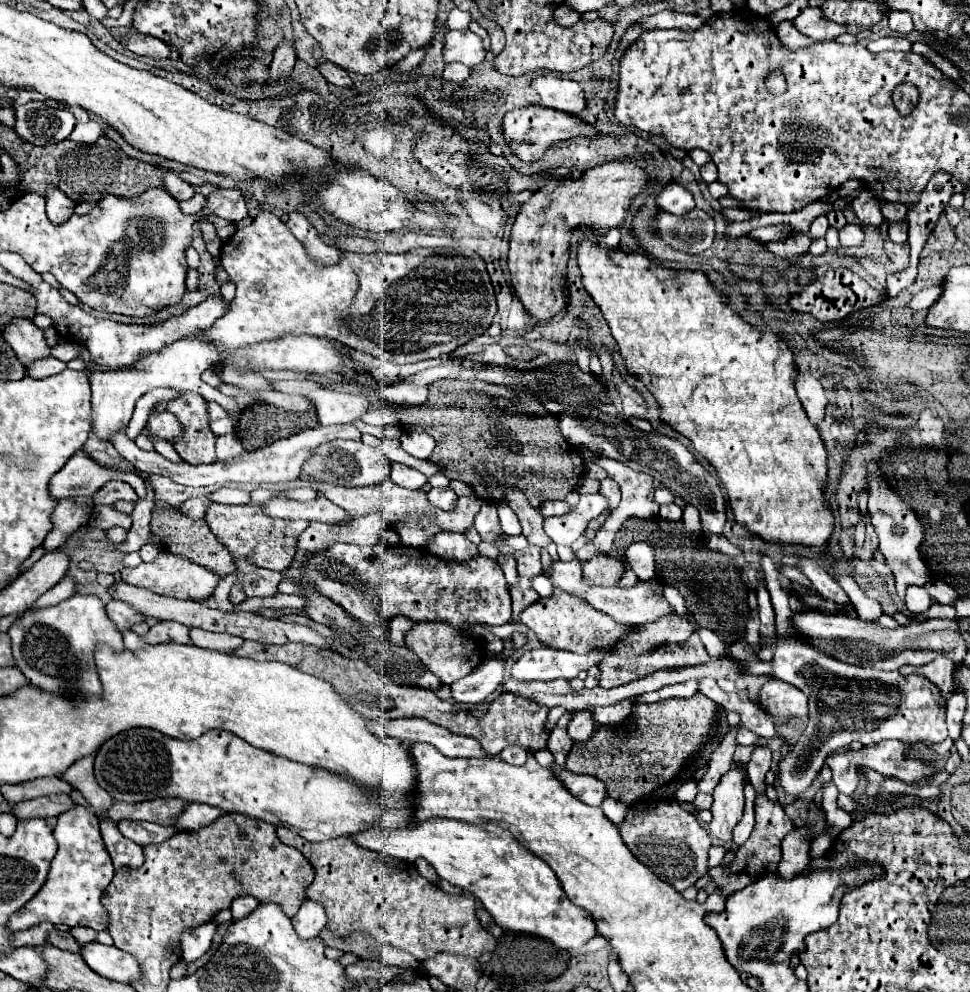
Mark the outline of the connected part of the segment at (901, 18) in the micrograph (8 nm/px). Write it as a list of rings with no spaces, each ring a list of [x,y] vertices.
[[[890,11],[888,13],[888,23],[890,23],[890,29],[898,35],[908,35],[914,29],[912,15],[908,15],[906,11]]]

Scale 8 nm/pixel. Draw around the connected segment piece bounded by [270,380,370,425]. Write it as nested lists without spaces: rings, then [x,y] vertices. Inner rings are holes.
[[[276,380],[270,381],[270,385],[274,391],[308,395],[318,407],[318,419],[322,425],[352,423],[360,419],[370,405],[368,397],[322,389],[319,384],[308,380]]]

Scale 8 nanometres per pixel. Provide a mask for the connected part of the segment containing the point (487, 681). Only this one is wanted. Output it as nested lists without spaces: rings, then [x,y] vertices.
[[[488,659],[476,667],[472,675],[458,679],[452,689],[452,699],[464,705],[480,705],[490,699],[490,695],[500,687],[506,673],[506,661]]]

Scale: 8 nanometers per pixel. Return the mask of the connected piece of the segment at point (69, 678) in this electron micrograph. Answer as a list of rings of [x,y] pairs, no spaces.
[[[72,595],[70,599],[42,609],[32,609],[18,617],[8,629],[16,667],[36,687],[68,697],[100,695],[102,685],[94,667],[96,643],[106,643],[116,651],[124,649],[122,633],[110,621],[104,603],[94,595]]]

